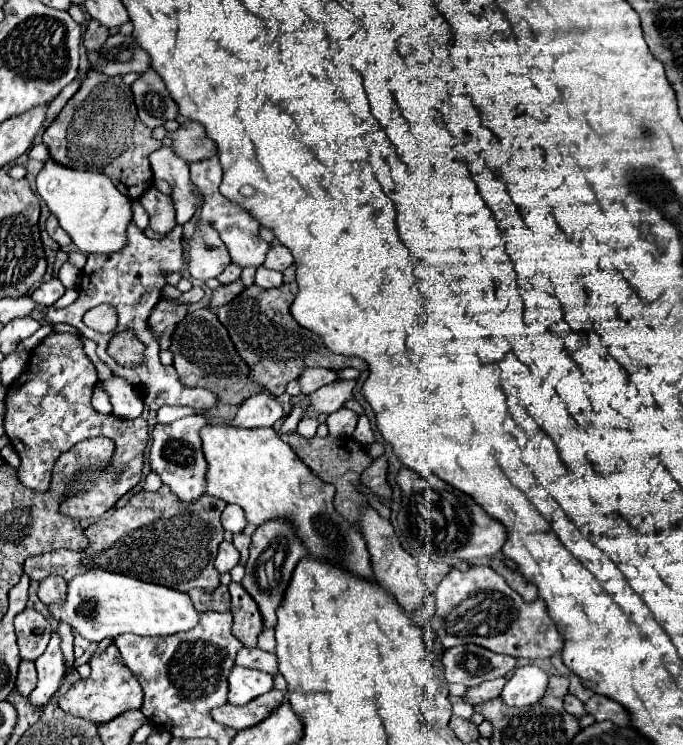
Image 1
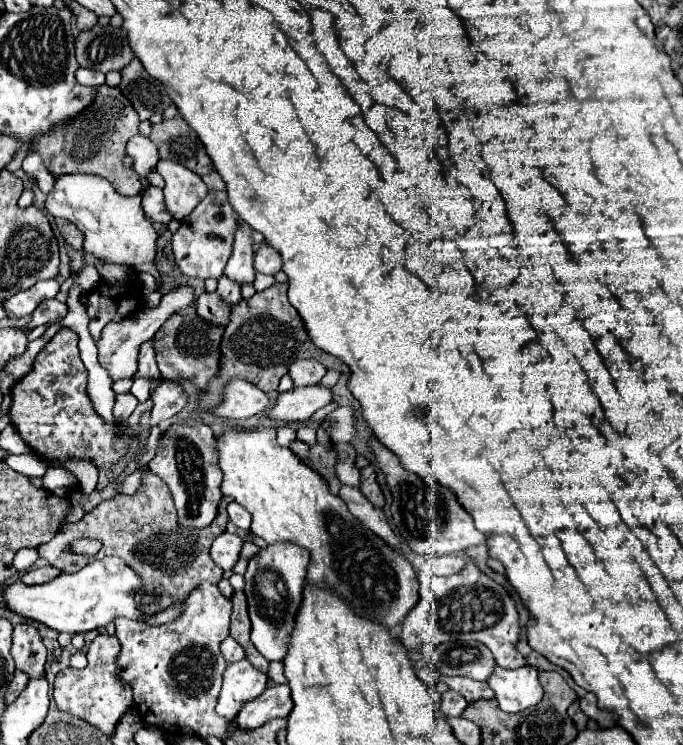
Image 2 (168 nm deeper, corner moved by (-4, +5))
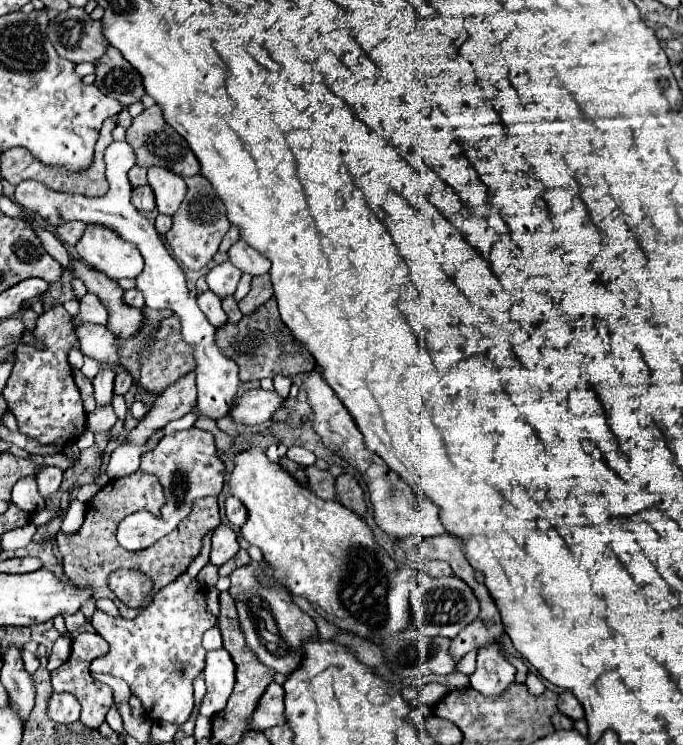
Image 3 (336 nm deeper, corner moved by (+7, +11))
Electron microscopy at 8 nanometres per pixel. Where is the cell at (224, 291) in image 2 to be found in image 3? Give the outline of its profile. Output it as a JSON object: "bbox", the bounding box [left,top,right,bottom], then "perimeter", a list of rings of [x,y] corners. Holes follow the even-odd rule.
{"bbox":[197,292,227,328],"perimeter":[[[205,292],[205,294],[201,294],[199,298],[197,298],[197,302],[199,302],[199,308],[203,310],[203,314],[207,316],[207,320],[215,326],[215,328],[221,328],[221,324],[225,326],[225,322],[227,322],[227,314],[223,312],[223,308],[221,308],[221,300],[217,300],[217,296],[213,296],[213,292]]]}

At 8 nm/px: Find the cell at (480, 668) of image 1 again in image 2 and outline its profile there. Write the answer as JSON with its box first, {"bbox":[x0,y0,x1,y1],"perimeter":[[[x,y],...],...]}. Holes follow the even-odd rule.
{"bbox":[434,642,496,680],"perimeter":[[[444,642],[434,650],[434,668],[444,676],[488,680],[496,666],[492,652],[480,642]]]}

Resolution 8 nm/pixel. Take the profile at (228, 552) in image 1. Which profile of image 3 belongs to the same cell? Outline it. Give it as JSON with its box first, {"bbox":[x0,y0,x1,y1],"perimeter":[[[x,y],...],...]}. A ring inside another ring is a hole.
{"bbox":[211,526,239,566],"perimeter":[[[217,526],[213,532],[213,550],[211,550],[211,564],[221,566],[227,560],[231,560],[239,552],[237,534],[231,530],[231,526]]]}

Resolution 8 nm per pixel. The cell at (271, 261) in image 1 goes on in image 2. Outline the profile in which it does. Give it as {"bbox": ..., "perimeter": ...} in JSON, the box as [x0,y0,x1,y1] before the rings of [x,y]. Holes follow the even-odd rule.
{"bbox":[254,244,282,274],"perimeter":[[[262,244],[256,250],[256,258],[254,258],[254,268],[262,274],[276,274],[278,270],[282,270],[282,256],[280,252],[276,252],[270,244]]]}

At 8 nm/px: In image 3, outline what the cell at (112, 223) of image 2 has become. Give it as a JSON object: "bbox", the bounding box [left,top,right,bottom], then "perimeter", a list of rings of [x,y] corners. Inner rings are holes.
{"bbox":[75,226,143,280],"perimeter":[[[87,226],[85,236],[75,248],[83,262],[111,280],[135,278],[143,270],[143,258],[137,248],[125,244],[115,232],[109,232],[109,228]]]}

